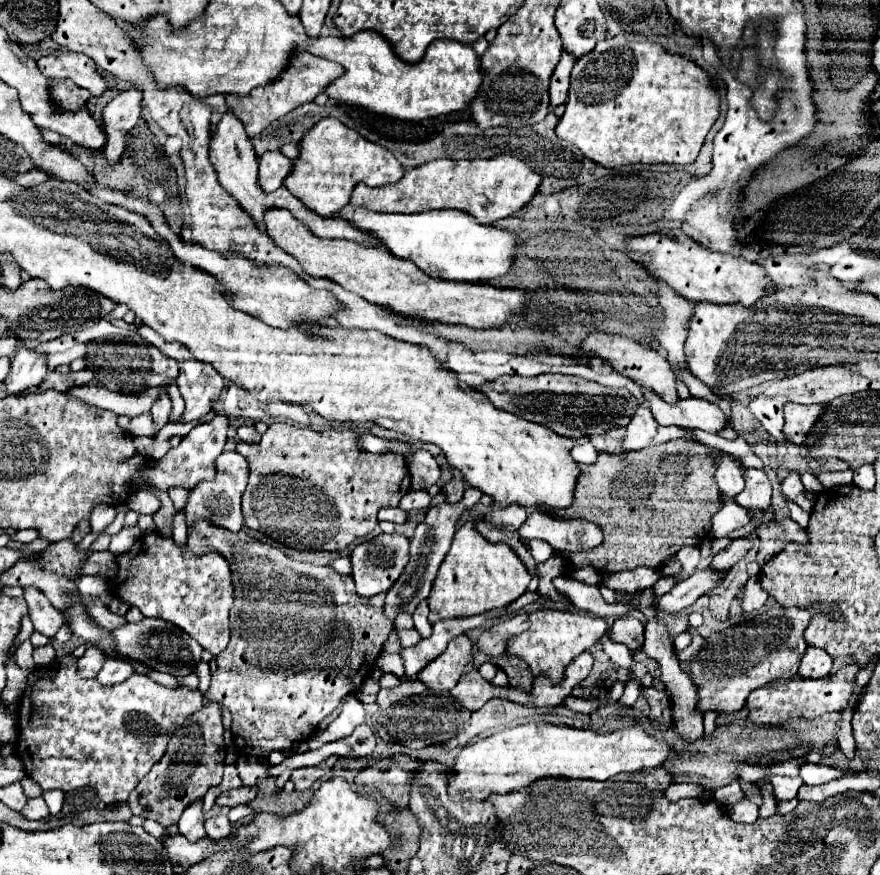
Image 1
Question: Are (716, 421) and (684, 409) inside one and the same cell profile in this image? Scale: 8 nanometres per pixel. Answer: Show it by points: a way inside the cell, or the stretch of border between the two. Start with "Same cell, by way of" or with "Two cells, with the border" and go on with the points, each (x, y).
Same cell, by way of (700, 414)

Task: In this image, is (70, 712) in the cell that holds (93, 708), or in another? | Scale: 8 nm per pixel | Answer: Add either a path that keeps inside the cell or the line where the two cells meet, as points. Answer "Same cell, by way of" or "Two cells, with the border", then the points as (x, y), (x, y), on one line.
Same cell, by way of (76, 715)

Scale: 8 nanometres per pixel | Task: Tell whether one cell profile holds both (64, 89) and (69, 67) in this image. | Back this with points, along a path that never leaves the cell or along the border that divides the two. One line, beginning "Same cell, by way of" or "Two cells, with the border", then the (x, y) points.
Two cells, with the border (50, 79), (72, 80), (75, 84), (77, 84), (77, 86), (80, 86), (81, 88), (88, 90), (92, 95)

